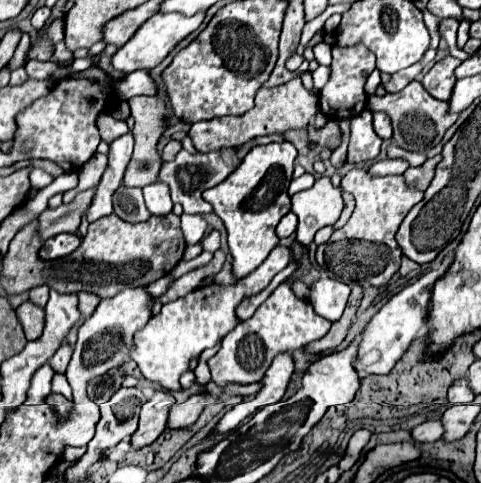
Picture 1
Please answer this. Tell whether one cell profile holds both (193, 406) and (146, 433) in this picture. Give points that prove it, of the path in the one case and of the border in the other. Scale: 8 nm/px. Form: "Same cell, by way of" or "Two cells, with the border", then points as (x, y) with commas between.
Two cells, with the border (166, 428), (168, 409), (171, 409), (171, 406), (176, 403)

